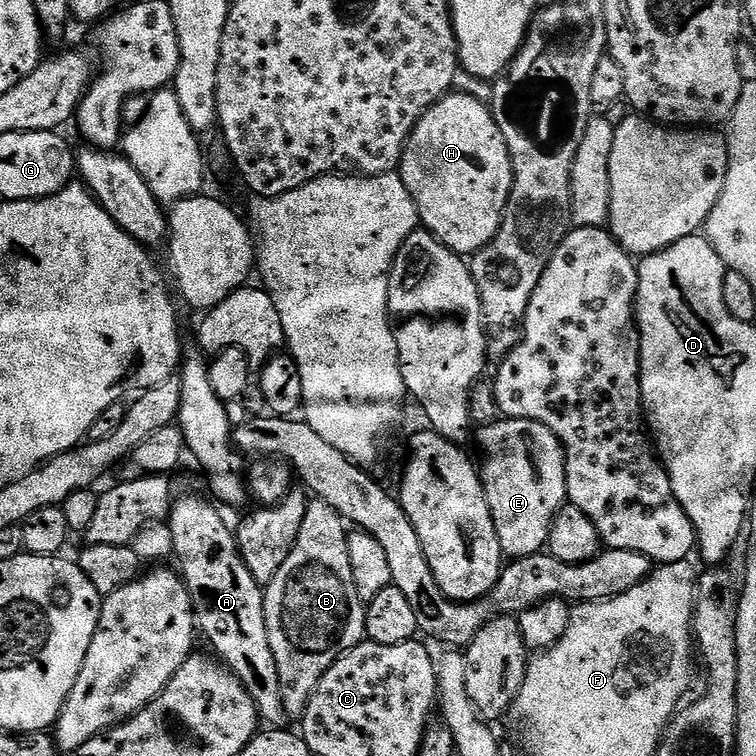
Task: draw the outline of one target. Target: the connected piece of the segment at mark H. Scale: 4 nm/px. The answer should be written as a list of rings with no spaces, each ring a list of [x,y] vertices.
[[[459,90],[443,96],[434,106],[422,114],[422,118],[414,126],[414,130],[408,135],[408,140],[404,143],[404,153],[400,156],[398,165],[398,175],[404,180],[404,185],[408,187],[408,193],[416,204],[416,210],[420,214],[423,227],[431,232],[440,243],[445,244],[451,252],[459,254],[461,257],[468,258],[485,248],[491,240],[495,240],[500,223],[504,221],[504,211],[508,205],[508,196],[512,192],[512,156],[508,152],[506,142],[502,138],[502,130],[494,122],[489,105],[480,100],[475,100],[472,96],[463,96]]]

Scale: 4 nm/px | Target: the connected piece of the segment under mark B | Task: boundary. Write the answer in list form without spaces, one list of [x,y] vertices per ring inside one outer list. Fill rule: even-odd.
[[[313,499],[306,510],[306,522],[302,522],[302,530],[298,530],[298,542],[294,546],[290,558],[286,558],[286,562],[282,562],[282,570],[278,570],[278,574],[274,574],[272,581],[264,588],[266,634],[270,634],[270,650],[274,650],[274,662],[278,666],[278,674],[275,679],[280,683],[280,704],[288,716],[303,717],[306,706],[310,702],[318,682],[322,682],[326,670],[330,670],[330,666],[334,666],[334,662],[340,659],[344,653],[358,647],[359,644],[365,643],[366,640],[364,631],[366,604],[365,601],[358,598],[358,589],[354,586],[354,574],[350,570],[350,554],[348,553],[348,534],[349,529],[346,527],[346,521],[343,517],[336,513],[330,505],[324,504],[320,499]]]

